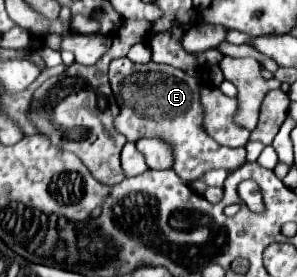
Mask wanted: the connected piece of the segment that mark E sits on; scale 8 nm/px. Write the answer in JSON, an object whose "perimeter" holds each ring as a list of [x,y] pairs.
{"perimeter":[[[114,59],[110,63],[110,87],[116,93],[120,107],[114,119],[116,131],[128,141],[136,143],[142,137],[158,137],[172,147],[172,169],[182,181],[200,179],[212,169],[226,169],[234,173],[244,163],[244,147],[224,147],[204,131],[204,111],[200,103],[200,81],[182,69],[158,63],[132,63],[130,59]]]}

